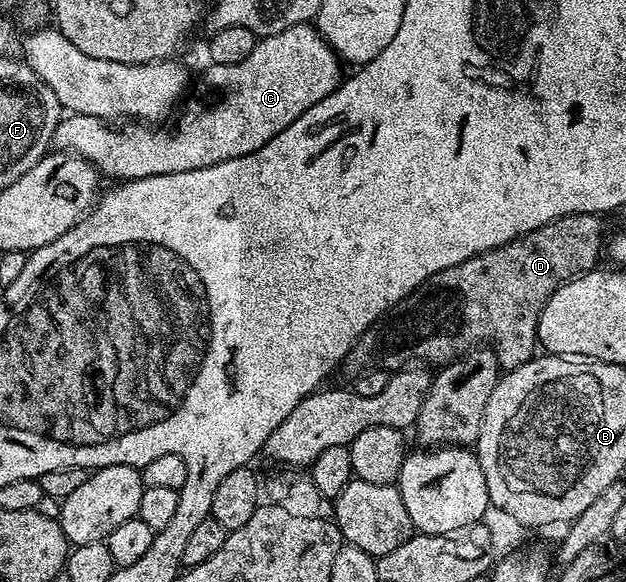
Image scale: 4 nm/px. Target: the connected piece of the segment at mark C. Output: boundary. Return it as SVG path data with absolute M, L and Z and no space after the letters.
M300 22L291 28L287 28L278 34L266 34L258 37L255 48L251 48L251 53L243 60L239 60L239 64L212 64L208 67L205 78L209 81L209 86L213 90L217 90L217 94L221 99L209 107L201 98L193 98L189 103L186 101L180 107L177 118L177 130L161 130L165 128L154 128L149 124L125 124L122 130L112 130L110 123L104 118L96 118L95 116L87 116L86 114L70 113L68 116L62 117L59 125L53 133L52 145L61 152L67 154L78 154L81 158L85 158L94 166L102 175L107 174L113 180L128 180L131 178L146 178L147 176L155 176L156 174L174 174L175 172L187 172L188 170L198 170L199 168L207 168L214 166L220 162L226 162L232 158L239 156L247 156L251 152L255 152L259 148L263 148L263 144L267 144L267 140L271 140L275 136L279 136L279 132L283 132L283 128L287 128L287 124L295 124L295 120L299 120L299 116L303 116L303 112L307 112L307 108L311 108L311 104L319 104L319 100L323 100L323 96L327 96L336 86L340 86L343 81L343 63L338 58L337 53L329 47L327 40L317 31L316 25Z

